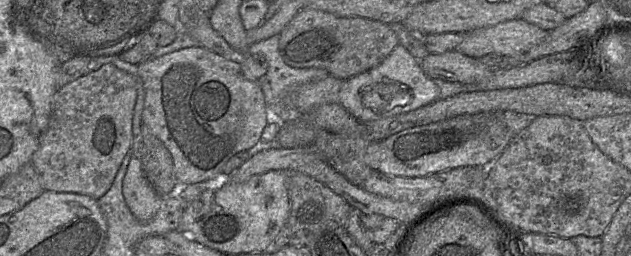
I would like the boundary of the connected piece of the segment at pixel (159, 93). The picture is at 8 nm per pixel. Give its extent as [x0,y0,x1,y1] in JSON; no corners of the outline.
[137,46,268,185]

